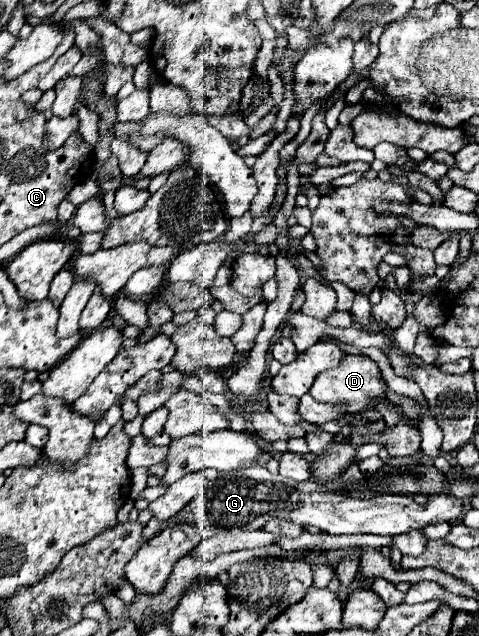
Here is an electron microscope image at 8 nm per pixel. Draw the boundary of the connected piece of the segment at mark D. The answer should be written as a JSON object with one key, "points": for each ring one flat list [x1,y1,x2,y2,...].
{"points":[[348,354,338,368,326,370,326,372,316,376,316,380,314,380,312,388,310,388,310,396,314,400,318,400,318,402,330,402,330,404,348,402,348,412,356,414,356,412,362,412,362,410,370,408,368,400,386,398,386,390,388,390,386,380,384,380,378,364,372,358]]}

